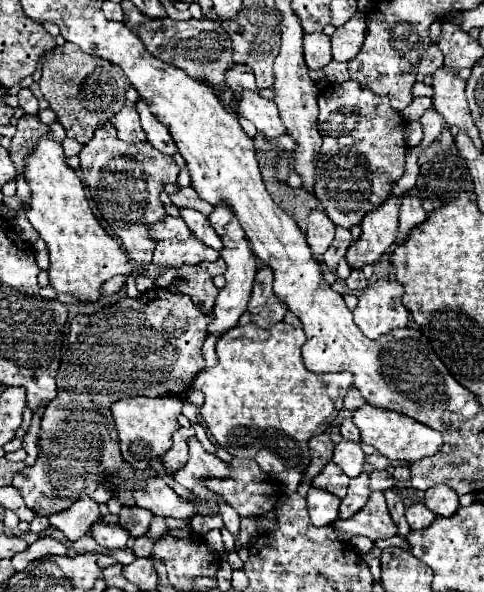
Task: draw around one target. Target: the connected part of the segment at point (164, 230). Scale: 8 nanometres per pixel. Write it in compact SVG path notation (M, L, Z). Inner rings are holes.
M166 218L160 224L152 224L152 236L156 236L156 240L164 240L164 238L178 238L178 240L188 240L194 238L192 230L188 228L188 224L184 220L178 218Z

